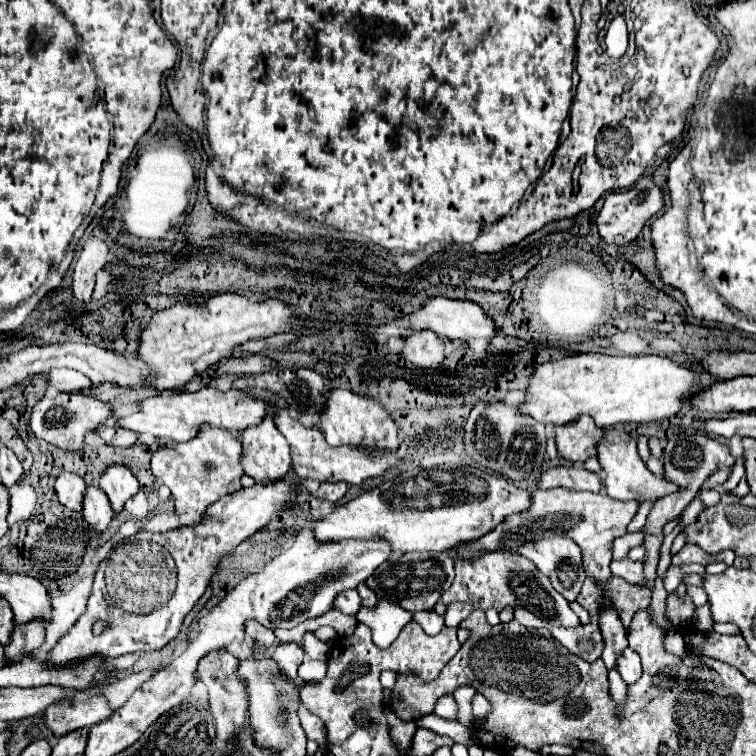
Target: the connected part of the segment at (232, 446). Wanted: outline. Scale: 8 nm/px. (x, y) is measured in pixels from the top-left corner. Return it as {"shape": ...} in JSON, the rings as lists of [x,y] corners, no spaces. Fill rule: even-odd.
{"shape":[[[205,424],[205,428],[201,428],[193,440],[181,442],[175,448],[161,446],[157,452],[153,452],[151,470],[171,490],[175,514],[181,524],[197,524],[213,502],[241,488],[239,478],[243,476],[243,470],[239,466],[239,456],[239,438],[223,428],[209,428],[209,424]],[[207,466],[211,466],[211,470],[207,470]]]}

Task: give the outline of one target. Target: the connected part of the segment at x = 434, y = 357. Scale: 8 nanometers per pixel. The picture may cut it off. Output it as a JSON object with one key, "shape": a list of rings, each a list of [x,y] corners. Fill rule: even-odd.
{"shape":[[[413,332],[411,336],[407,336],[403,356],[413,366],[421,368],[437,368],[445,358],[443,344],[435,336],[435,332]]]}

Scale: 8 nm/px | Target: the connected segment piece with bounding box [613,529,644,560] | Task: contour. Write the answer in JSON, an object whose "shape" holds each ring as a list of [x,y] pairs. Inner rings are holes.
{"shape":[[[643,529],[616,538],[613,542],[613,560],[620,560],[621,558],[627,557],[631,548],[642,544],[643,538]]]}

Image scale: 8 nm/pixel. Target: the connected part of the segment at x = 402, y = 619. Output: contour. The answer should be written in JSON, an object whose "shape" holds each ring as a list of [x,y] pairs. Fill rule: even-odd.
{"shape":[[[377,600],[375,608],[363,606],[357,612],[357,622],[363,622],[371,628],[373,642],[379,648],[387,648],[411,618],[411,612],[405,612],[403,608],[397,608],[397,604],[389,604],[387,600]]]}

